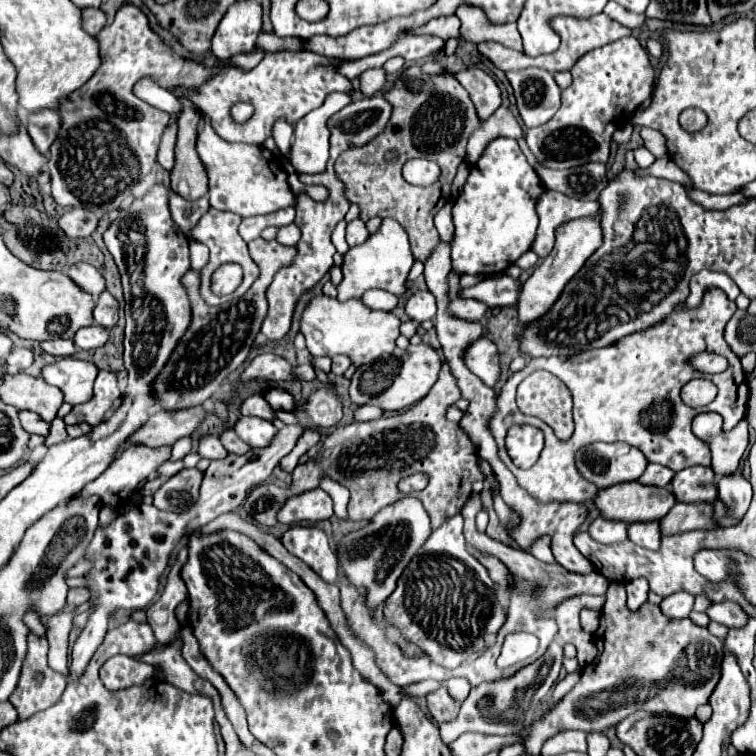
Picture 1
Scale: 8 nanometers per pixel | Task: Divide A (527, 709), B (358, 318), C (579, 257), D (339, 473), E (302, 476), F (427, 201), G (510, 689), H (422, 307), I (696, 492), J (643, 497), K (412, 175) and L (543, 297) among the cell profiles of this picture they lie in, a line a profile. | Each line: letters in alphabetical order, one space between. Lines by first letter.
A G
B
C L
D E
F
H
I
J
K

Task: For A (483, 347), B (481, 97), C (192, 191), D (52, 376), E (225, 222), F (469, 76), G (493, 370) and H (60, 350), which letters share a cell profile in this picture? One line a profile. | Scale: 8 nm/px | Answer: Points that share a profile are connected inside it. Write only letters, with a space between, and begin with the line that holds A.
A G
B F
C
D
E
H

